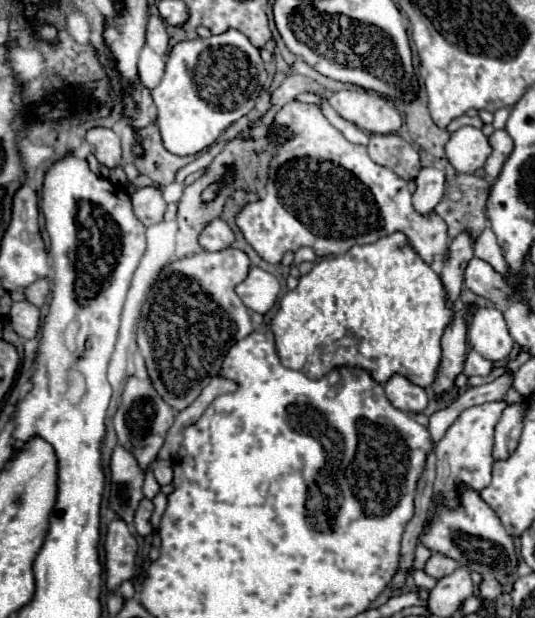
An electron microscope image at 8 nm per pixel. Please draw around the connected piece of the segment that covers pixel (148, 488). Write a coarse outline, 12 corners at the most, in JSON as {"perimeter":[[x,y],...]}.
{"perimeter":[[152,469],[146,471],[142,491],[146,499],[154,499],[160,491]]}

